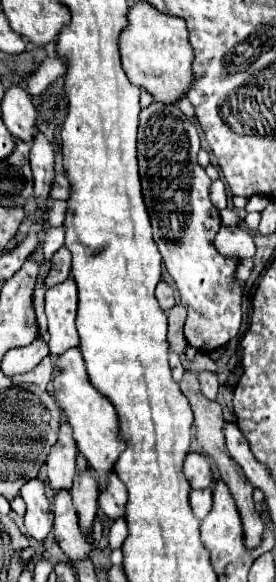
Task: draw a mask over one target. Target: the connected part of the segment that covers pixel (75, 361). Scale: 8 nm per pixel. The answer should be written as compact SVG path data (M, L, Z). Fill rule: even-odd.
M72 348L64 356L56 358L54 392L64 414L68 416L68 424L74 430L78 450L86 456L88 464L98 472L100 488L106 488L106 476L114 472L114 464L118 460L118 454L124 452L126 442L120 438L120 422L116 408L112 408L112 402L108 402L96 388L92 388L86 374L84 358L78 348Z

